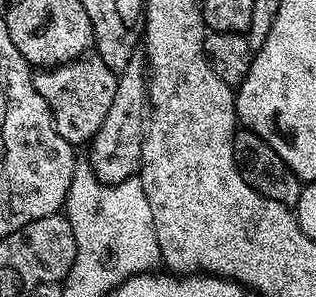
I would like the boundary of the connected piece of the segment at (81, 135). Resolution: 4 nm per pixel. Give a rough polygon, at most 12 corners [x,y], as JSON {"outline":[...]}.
{"outline":[[101,59],[38,70],[59,137],[88,145],[118,72]]}

